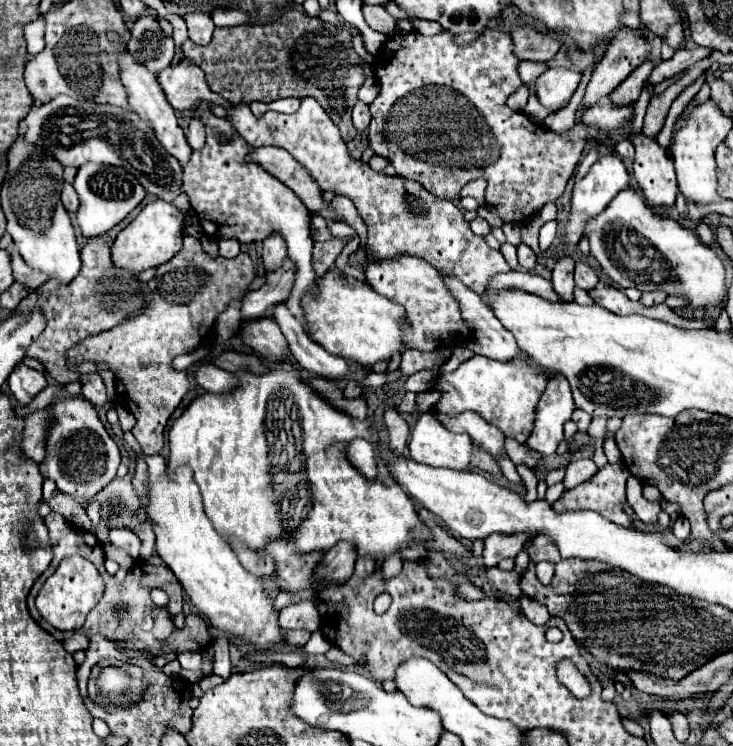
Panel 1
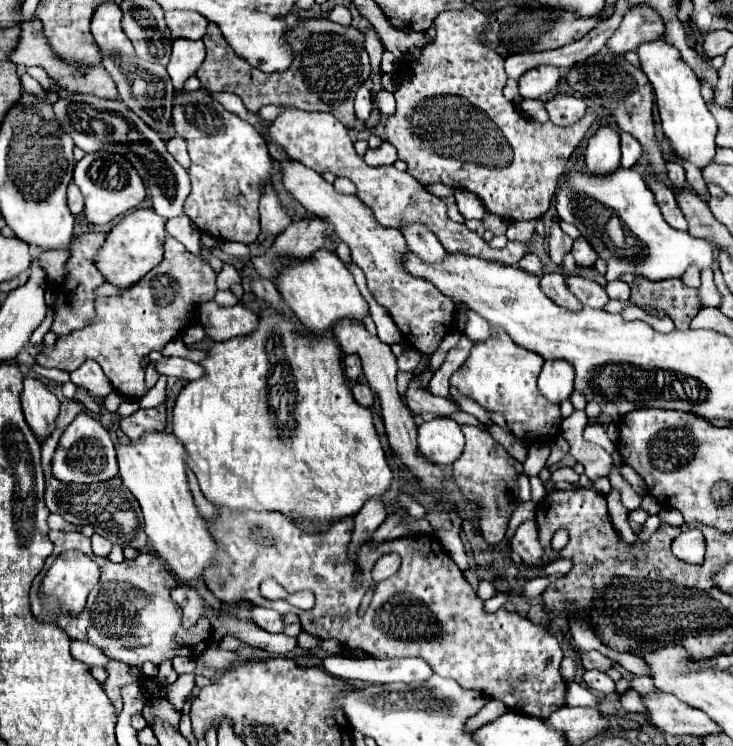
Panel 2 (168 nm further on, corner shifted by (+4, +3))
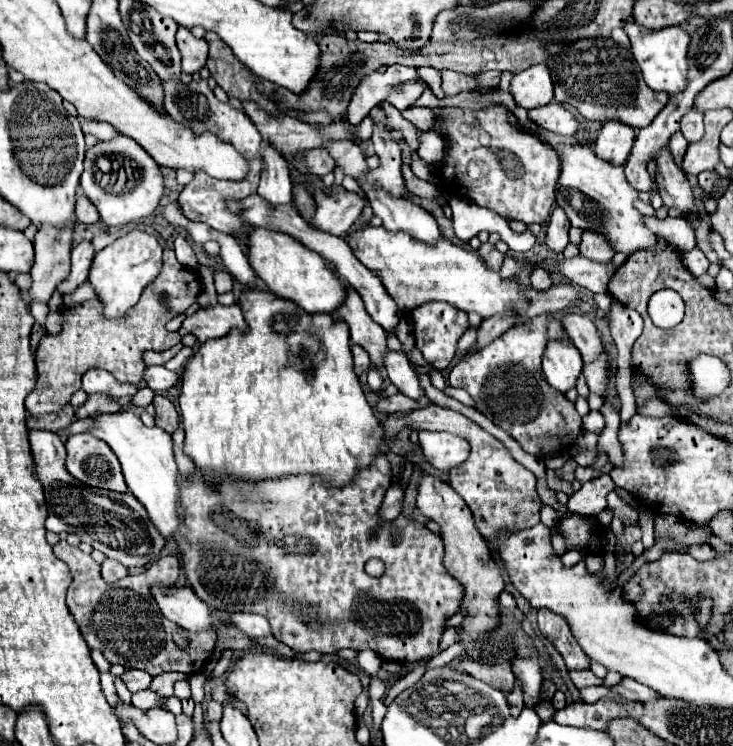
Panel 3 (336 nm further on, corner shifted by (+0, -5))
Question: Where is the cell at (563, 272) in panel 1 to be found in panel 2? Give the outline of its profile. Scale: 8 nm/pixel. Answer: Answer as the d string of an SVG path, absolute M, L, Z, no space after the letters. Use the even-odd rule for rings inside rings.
M555 222L551 228L551 234L549 234L549 256L551 256L551 260L561 266L565 254L571 252L571 246L573 246L573 240Z

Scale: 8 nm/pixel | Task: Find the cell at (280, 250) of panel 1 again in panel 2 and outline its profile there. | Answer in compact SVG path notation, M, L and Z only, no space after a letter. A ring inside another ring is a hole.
M265 192L265 196L261 196L259 214L261 214L261 232L267 236L279 236L293 222L291 216L283 210L277 196L273 196L273 192Z

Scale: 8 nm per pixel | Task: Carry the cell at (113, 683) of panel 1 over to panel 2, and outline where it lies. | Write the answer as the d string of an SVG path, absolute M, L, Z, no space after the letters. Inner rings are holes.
M109 660L105 664L105 672L107 672L107 678L105 682L101 684L105 694L109 696L113 708L115 708L115 714L119 714L123 710L123 698L121 698L121 686L125 684L139 683L141 677L137 674L133 674L133 670L123 662L117 662L117 660Z

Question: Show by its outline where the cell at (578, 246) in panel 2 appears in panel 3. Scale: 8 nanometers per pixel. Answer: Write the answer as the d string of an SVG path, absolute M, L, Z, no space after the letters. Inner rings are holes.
M583 230L583 240L581 240L579 248L581 248L581 256L597 260L597 262L609 262L615 254L609 238L605 234L593 232L593 230Z

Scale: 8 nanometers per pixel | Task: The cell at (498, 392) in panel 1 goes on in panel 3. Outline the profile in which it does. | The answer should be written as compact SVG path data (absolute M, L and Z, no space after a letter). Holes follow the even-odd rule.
M547 314L537 316L527 324L509 328L491 344L463 356L449 374L451 386L465 388L481 414L509 432L525 452L537 458L543 458L555 450L569 450L583 430L575 404L569 402L563 392L555 392L541 376L541 356L547 344L545 318Z

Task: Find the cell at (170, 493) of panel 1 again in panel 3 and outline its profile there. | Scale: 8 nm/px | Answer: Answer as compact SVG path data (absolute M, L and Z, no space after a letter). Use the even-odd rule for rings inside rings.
M123 406L115 414L97 414L93 418L93 426L91 426L89 434L107 442L109 448L117 454L131 494L147 508L151 522L157 526L157 530L163 534L163 538L167 542L175 542L173 534L179 528L179 516L177 516L179 470L177 470L177 464L173 458L171 436L157 426L147 428L141 422L141 418L133 412L133 408L129 408L129 406Z

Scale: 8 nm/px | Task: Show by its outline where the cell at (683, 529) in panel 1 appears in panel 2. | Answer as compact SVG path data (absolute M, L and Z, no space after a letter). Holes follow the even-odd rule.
M650 515L643 525L641 532L637 535L637 541L647 542L648 536L658 530L660 523L658 515Z

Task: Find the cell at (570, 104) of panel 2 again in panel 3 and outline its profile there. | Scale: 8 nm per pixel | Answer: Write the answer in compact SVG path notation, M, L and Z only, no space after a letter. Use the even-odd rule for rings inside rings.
M549 102L547 106L529 110L529 120L545 130L565 134L565 136L573 136L579 126L573 114L567 112L559 102Z

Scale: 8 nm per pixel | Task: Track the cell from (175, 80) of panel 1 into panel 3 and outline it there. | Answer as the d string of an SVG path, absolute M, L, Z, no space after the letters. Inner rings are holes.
M179 26L179 30L177 30L177 46L179 46L181 54L183 54L183 72L195 74L201 66L205 66L207 52L209 52L207 40L197 40L189 32L189 28Z

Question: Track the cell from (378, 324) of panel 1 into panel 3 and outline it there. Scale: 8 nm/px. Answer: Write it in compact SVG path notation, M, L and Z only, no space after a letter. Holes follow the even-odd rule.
M249 228L249 264L253 272L267 284L267 288L287 300L293 300L309 314L315 312L333 312L345 300L345 286L337 274L333 274L325 260L301 246L293 236L285 236L283 232L273 232L269 228Z

